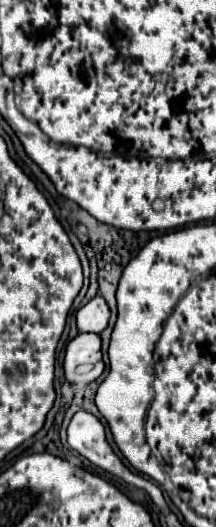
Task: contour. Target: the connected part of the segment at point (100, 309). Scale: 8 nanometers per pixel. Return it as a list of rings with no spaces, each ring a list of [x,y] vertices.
[[[96,295],[92,301],[88,301],[78,313],[76,313],[76,325],[78,325],[78,333],[102,333],[108,325],[110,319],[110,311],[106,301]]]

